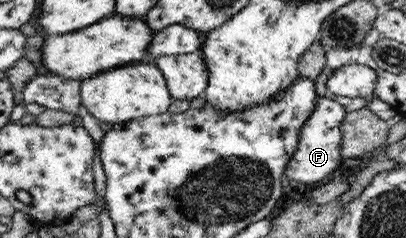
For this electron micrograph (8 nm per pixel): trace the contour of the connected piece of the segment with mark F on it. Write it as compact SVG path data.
M318 95L317 107L310 115L309 121L302 127L298 150L295 151L295 155L286 167L287 179L305 183L308 187L313 188L325 183L327 179L337 173L337 169L341 165L341 153L339 153L341 125L347 113L346 107L343 107L343 104L340 104L337 99L327 99L327 96Z

